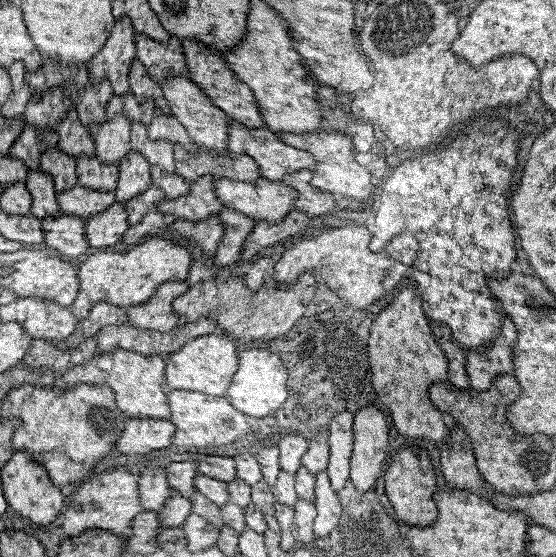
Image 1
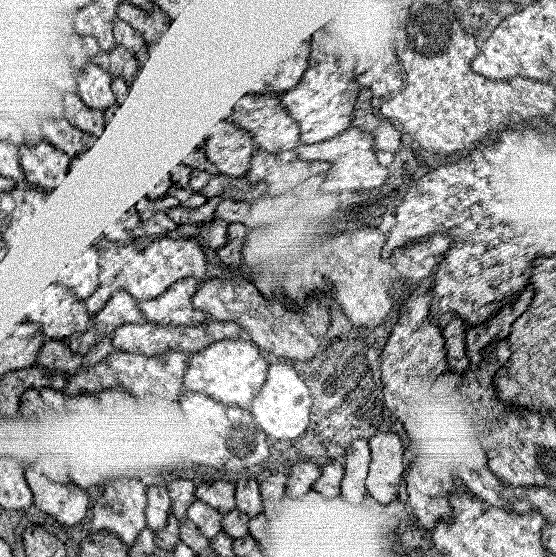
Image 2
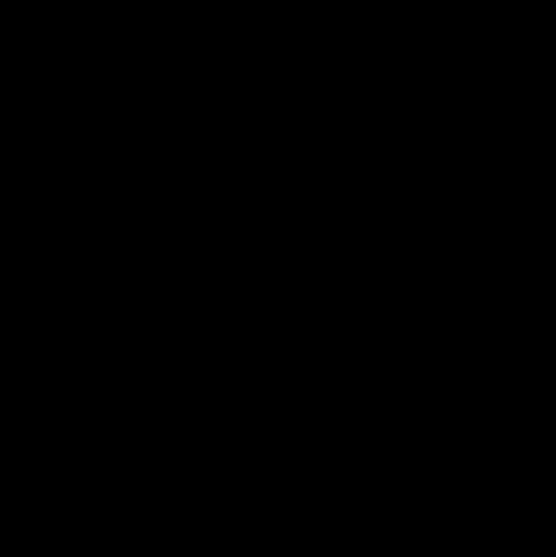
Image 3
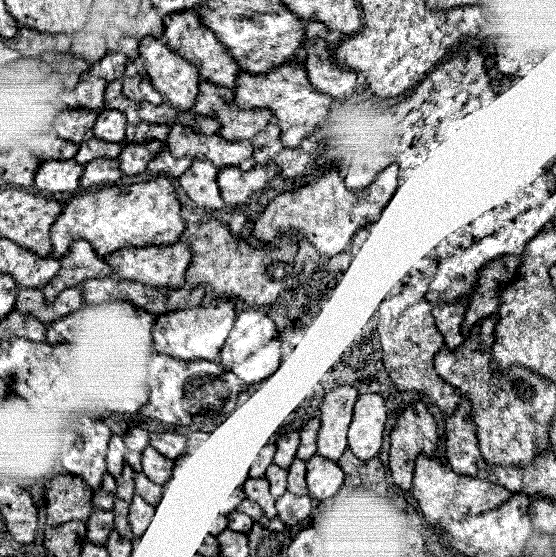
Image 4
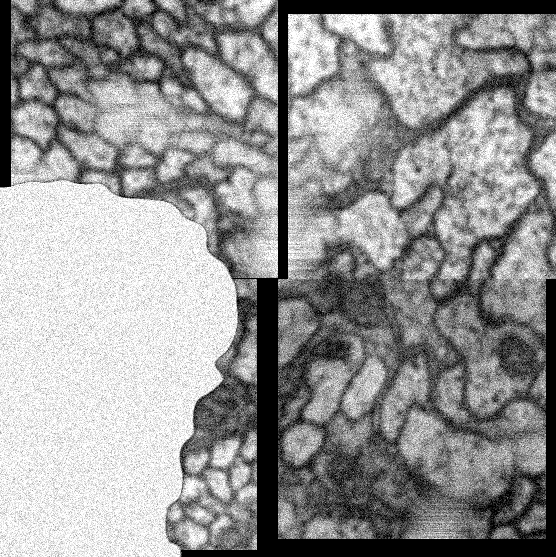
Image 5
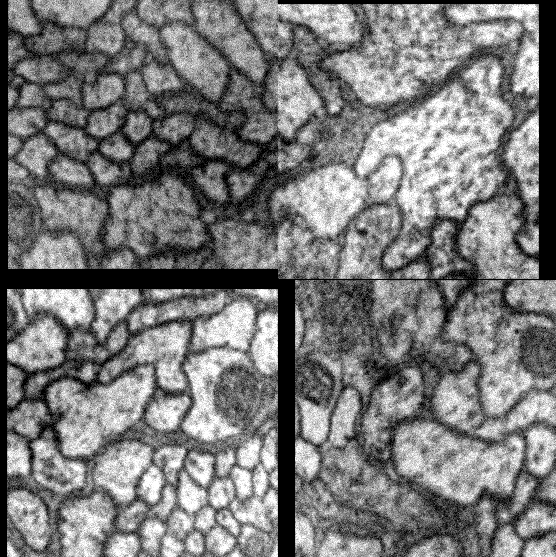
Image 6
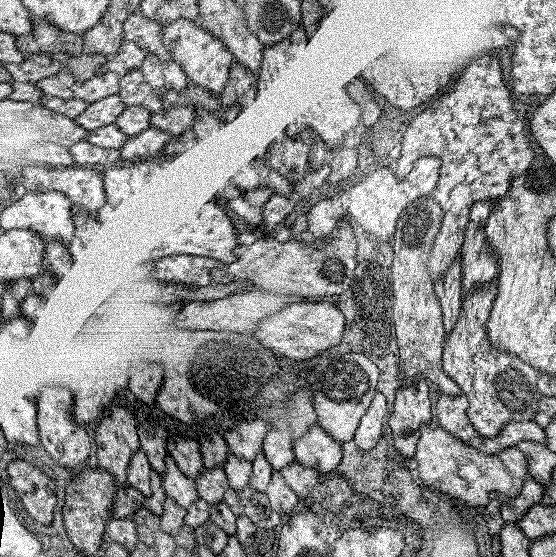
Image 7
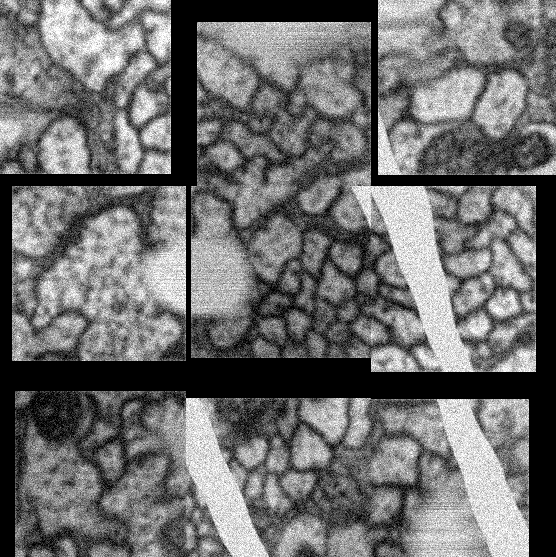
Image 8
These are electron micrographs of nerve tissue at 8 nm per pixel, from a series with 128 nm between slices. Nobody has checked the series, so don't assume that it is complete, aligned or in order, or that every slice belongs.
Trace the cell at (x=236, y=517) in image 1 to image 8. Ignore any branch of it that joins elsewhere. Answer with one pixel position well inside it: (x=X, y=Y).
(x=348, y=311)

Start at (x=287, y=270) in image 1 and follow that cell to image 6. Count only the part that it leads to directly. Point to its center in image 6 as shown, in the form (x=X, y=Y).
(x=330, y=194)

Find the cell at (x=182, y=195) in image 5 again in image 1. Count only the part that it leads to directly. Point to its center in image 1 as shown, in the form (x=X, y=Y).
(x=128, y=279)

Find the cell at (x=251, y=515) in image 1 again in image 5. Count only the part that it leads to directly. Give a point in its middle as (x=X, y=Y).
(x=194, y=511)

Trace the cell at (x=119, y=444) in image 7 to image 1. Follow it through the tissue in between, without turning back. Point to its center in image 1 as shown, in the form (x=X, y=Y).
(x=107, y=502)

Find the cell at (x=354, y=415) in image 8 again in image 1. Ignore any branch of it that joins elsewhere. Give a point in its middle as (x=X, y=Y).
(x=371, y=427)

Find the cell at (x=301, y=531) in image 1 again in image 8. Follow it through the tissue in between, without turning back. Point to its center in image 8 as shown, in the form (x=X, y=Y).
(x=277, y=501)

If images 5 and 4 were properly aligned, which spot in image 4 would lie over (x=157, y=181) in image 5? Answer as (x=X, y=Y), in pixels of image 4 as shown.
(x=114, y=166)

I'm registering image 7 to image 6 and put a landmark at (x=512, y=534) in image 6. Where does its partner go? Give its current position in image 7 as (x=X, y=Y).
(x=523, y=549)

